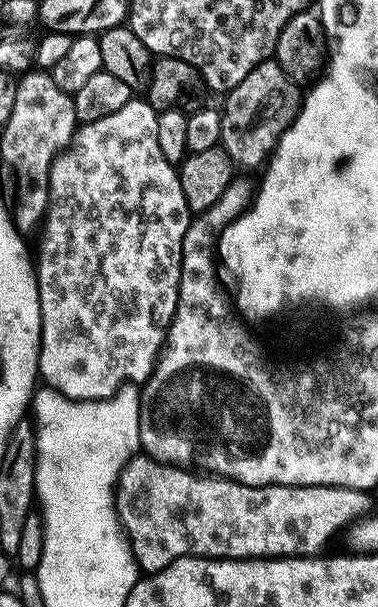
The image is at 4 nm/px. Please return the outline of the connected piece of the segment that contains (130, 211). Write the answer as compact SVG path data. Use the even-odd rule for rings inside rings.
M134 98L127 102L127 106L115 110L115 114L107 114L107 118L99 118L90 124L81 124L73 134L73 140L65 151L59 153L53 160L51 174L49 175L49 210L45 214L43 229L45 233L41 236L41 253L36 253L35 267L37 269L37 285L39 286L39 306L41 307L41 353L39 354L39 376L48 387L54 388L56 392L62 392L72 400L105 400L108 396L117 393L122 384L130 382L141 386L152 374L157 365L157 357L161 355L161 349L165 347L165 338L169 334L169 324L177 312L177 299L179 298L179 286L181 285L181 251L183 250L183 238L187 234L191 223L191 213L187 206L187 198L183 198L183 186L178 169L167 158L163 158L163 150L159 150L159 126L157 125L158 109L152 108L148 99Z

